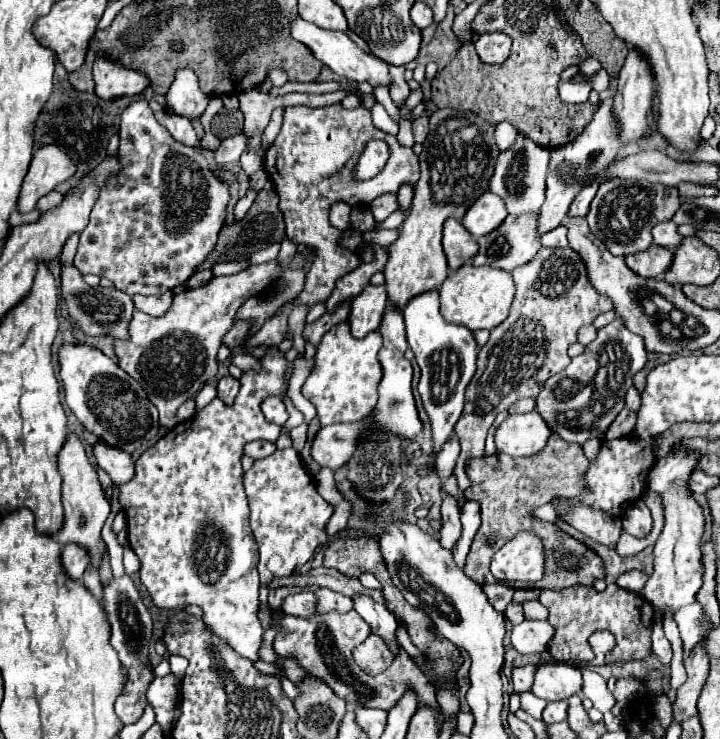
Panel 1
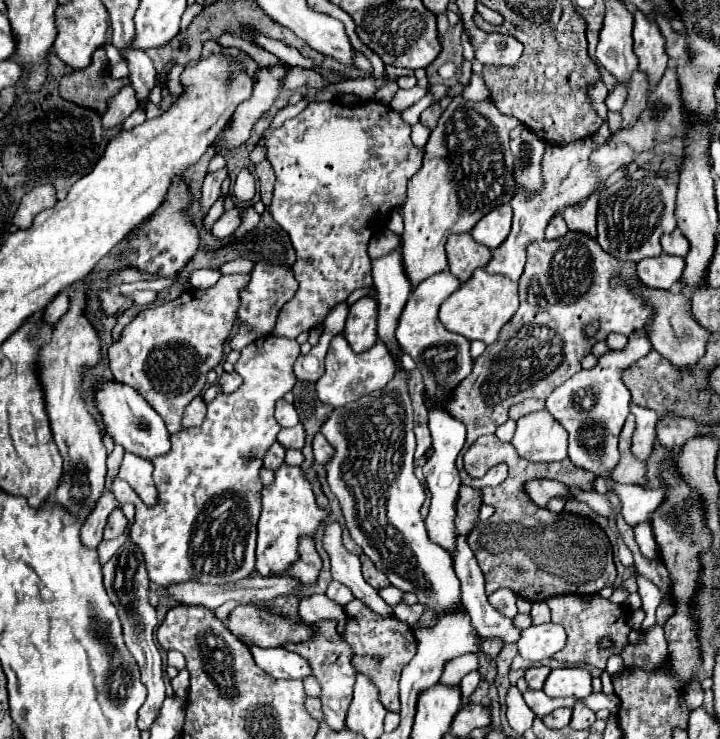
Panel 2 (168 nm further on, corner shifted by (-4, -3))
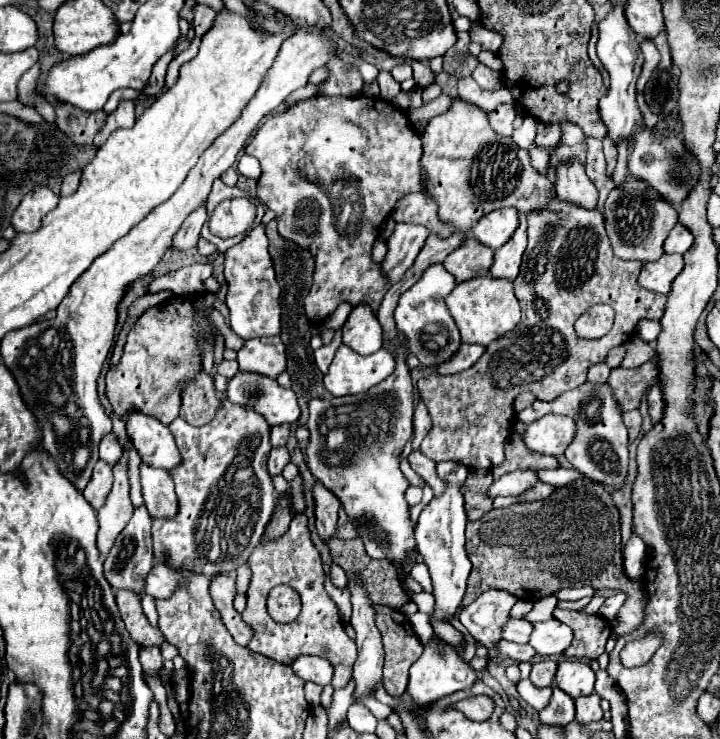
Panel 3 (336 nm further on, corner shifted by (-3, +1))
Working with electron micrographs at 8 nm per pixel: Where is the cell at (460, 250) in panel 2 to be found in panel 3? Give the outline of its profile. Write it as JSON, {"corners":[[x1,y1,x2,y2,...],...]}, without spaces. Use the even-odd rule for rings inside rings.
{"corners":[[468,236,466,242,450,252,444,260,444,266,458,282,466,282,474,276,488,276,494,260,494,250,480,244,474,236]]}

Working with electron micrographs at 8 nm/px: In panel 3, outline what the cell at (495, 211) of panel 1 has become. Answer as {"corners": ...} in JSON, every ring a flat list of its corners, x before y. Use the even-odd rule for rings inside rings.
{"corners":[[500,208,476,222,472,226,472,236,476,236,484,246,496,250,504,246,518,228,518,210]]}

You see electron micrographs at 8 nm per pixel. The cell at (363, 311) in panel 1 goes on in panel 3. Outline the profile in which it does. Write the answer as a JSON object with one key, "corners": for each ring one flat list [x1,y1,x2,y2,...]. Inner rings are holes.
{"corners":[[360,304,350,312,342,328,342,340,362,356,374,354,382,348,384,338,380,334,380,322,376,322,376,316,368,304]]}

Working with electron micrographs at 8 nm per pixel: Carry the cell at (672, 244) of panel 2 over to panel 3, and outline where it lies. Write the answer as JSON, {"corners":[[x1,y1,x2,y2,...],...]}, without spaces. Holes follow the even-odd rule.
{"corners":[[678,222,674,226,674,230,670,232,670,236,666,238,666,242,664,242,664,252,668,252,668,254,684,254,686,250,690,250,692,244,694,244,692,232]]}

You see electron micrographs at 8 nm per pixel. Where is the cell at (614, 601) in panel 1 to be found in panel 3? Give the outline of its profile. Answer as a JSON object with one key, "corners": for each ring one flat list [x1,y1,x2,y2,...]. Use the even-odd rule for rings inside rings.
{"corners":[[554,610,554,618,568,624,574,630,574,640,564,652,568,658,598,658,604,652,606,640,610,638,610,624,598,614,582,614,572,610]]}

